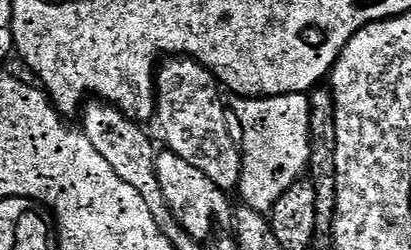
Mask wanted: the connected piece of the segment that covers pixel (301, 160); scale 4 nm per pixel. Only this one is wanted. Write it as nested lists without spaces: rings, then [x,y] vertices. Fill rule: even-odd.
[[[295,93],[270,97],[264,102],[260,97],[233,100],[231,112],[241,130],[239,192],[243,196],[242,203],[257,213],[270,213],[293,183],[306,175],[305,168],[311,160],[311,144],[306,140],[311,132],[307,99],[306,95]]]

